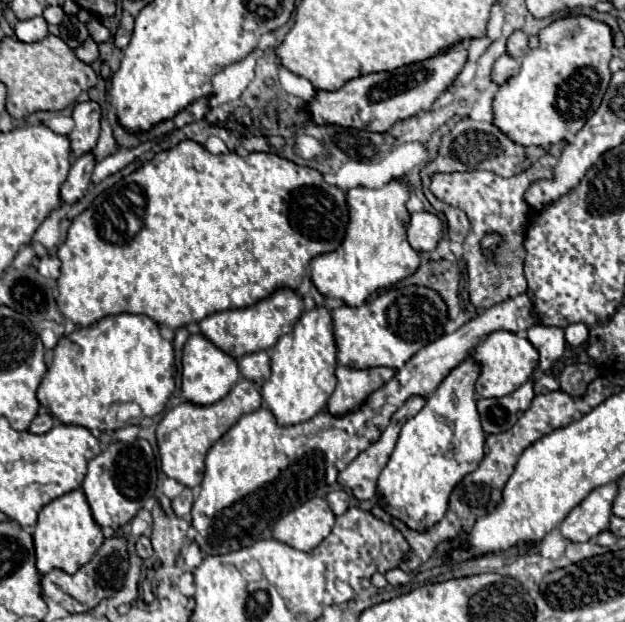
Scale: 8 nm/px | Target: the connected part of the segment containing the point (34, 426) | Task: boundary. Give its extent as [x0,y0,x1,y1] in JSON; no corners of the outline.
[29,410,55,434]

